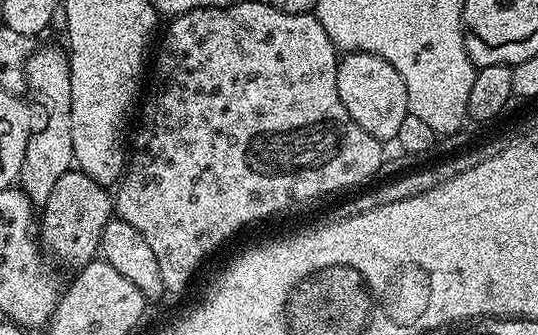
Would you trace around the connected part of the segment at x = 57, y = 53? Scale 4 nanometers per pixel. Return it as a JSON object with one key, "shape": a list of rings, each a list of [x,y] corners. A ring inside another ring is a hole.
{"shape":[[[49,44],[46,48],[34,47],[25,67],[25,87],[27,96],[36,111],[45,115],[39,127],[30,135],[27,150],[23,154],[23,166],[19,177],[19,187],[35,206],[44,206],[51,195],[55,182],[74,167],[71,146],[71,74],[69,57],[64,47]]]}

